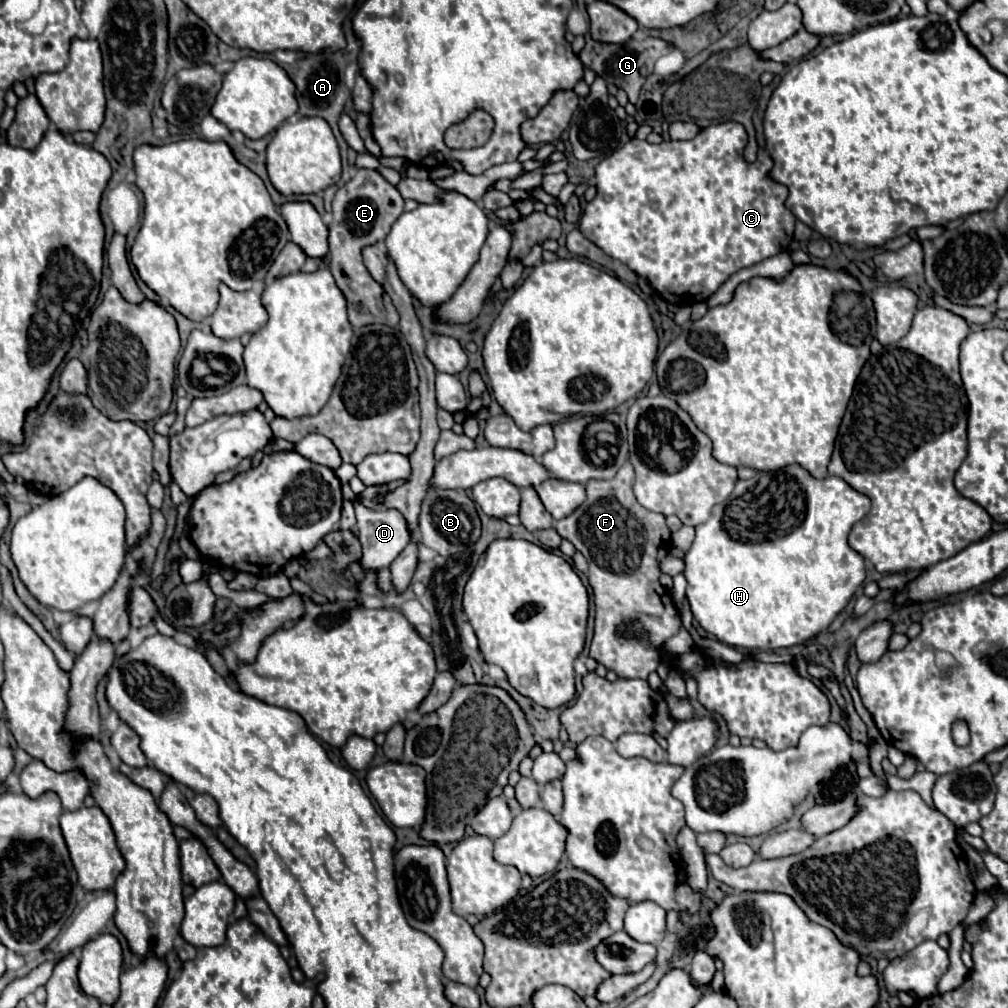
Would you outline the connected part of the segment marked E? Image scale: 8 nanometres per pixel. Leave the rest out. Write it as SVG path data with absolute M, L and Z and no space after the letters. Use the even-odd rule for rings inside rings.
M358 169L354 177L338 189L332 201L332 223L328 247L330 247L330 271L346 295L348 301L348 315L352 327L364 327L382 323L388 327L398 325L398 311L392 307L390 299L386 297L382 285L372 279L368 269L362 263L362 247L384 239L398 215L404 211L404 199L394 185L390 185L378 171L374 169Z

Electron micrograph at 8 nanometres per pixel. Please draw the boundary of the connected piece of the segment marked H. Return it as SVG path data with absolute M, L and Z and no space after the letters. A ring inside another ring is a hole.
M788 465L784 469L778 469L778 473L764 473L762 471L762 473L756 473L752 479L738 481L732 495L728 497L728 501L714 505L710 519L696 527L696 539L684 557L684 561L686 561L684 577L688 581L686 597L690 601L690 609L694 613L694 619L702 625L704 631L712 633L718 641L732 645L732 647L748 649L748 651L756 651L756 649L774 651L778 647L794 647L794 645L800 645L808 639L812 639L814 635L824 631L834 621L834 617L848 605L854 591L862 585L862 581L866 577L864 557L848 545L848 533L850 533L852 525L856 521L860 521L868 511L870 511L870 499L864 493L858 493L856 489L852 489L844 479L834 477L834 475L828 475L826 479L814 479L806 469L802 469L798 465ZM752 497L758 499L754 515L750 513L750 499Z

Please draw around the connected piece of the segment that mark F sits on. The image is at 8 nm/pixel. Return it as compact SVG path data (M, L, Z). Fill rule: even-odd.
M626 461L614 479L610 481L588 481L586 483L586 501L566 519L556 521L556 531L560 537L568 539L588 561L588 581L594 591L594 605L596 605L596 625L594 625L594 639L590 645L590 657L596 663L602 663L608 671L614 671L620 679L648 679L652 671L658 667L658 649L666 639L678 633L682 621L674 601L670 599L668 589L664 589L658 581L660 577L660 557L668 553L670 547L670 529L666 527L666 519L660 513L646 511L632 493L634 485L634 467ZM622 621L636 621L636 629L642 633L636 639L622 641L616 635L616 627Z

